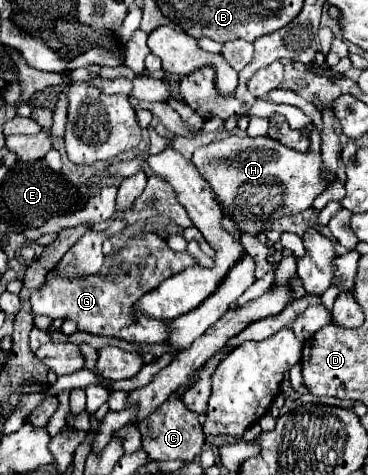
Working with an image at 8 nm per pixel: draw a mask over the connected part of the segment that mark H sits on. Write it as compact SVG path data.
M312 131L310 153L294 151L270 137L228 135L220 141L202 145L192 155L192 165L214 189L218 203L232 213L232 221L242 233L258 237L268 223L296 215L312 207L312 201L326 189L320 181L320 135Z

